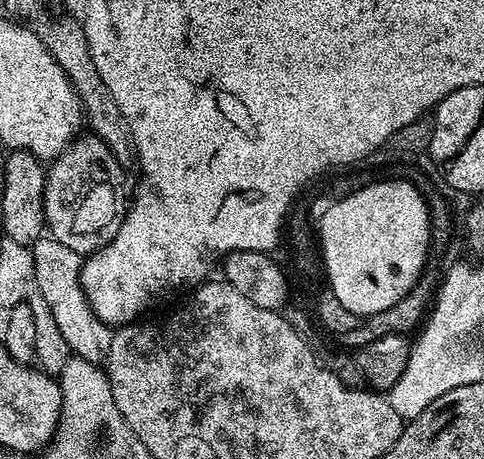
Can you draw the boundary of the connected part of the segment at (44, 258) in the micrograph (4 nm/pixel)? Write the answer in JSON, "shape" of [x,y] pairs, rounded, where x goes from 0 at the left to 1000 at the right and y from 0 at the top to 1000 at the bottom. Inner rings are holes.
{"shape":[[[105,514],[81,519],[62,542],[70,558],[70,601],[79,610],[79,627],[95,654],[95,671],[103,671],[124,721],[136,732],[143,765],[169,784],[213,791],[227,767],[236,719],[200,693],[182,667],[174,632],[165,625],[169,556]]]}

